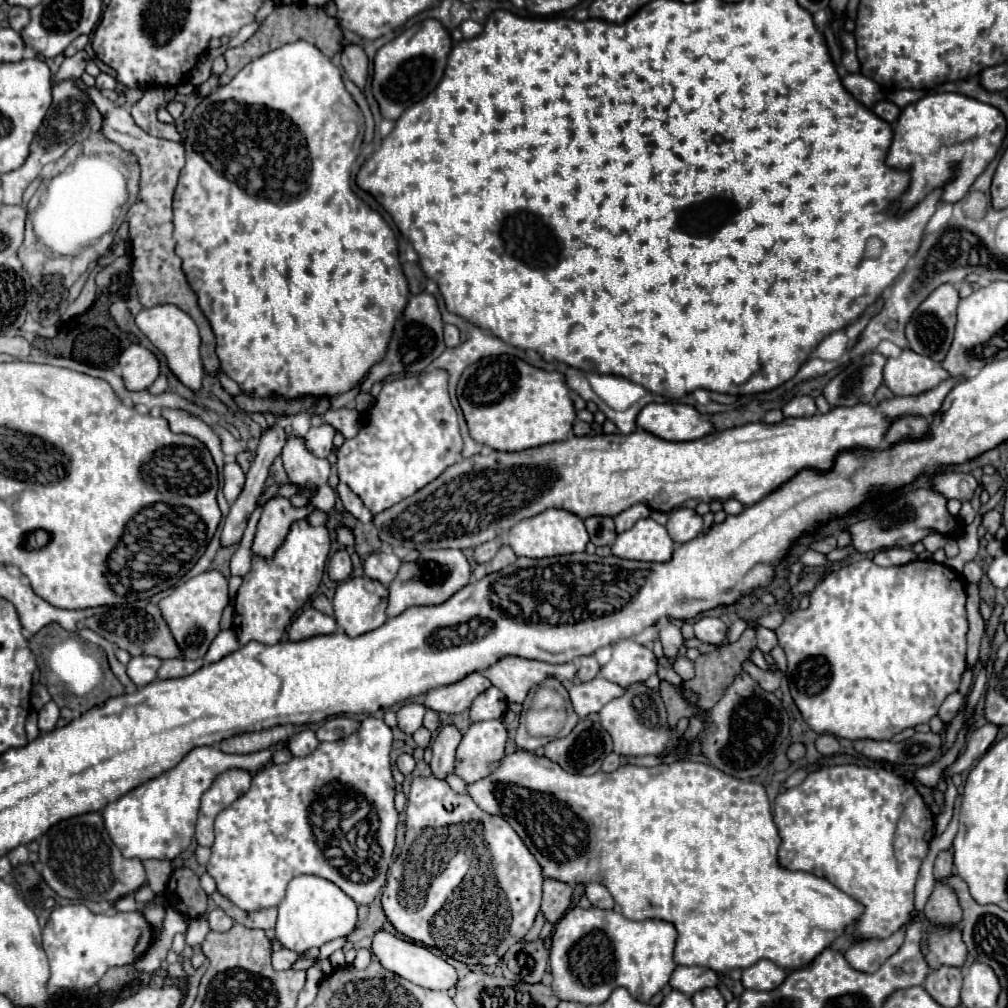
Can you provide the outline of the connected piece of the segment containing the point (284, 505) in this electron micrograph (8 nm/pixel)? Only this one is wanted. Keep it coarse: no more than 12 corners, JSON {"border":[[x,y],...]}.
{"border":[[270,499],[252,541],[252,555],[270,559],[292,523],[316,511]]}

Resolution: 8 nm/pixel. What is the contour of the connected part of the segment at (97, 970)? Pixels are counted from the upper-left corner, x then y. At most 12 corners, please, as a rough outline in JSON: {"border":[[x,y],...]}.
{"border":[[54,907],[48,985],[88,989],[154,943],[142,911]]}

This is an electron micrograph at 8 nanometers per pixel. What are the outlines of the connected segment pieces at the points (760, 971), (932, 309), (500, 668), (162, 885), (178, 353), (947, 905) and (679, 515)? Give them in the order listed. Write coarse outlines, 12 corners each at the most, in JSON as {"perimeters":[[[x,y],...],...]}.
{"perimeters":[[[768,959],[742,971],[746,989],[770,991],[786,971]],[[952,283],[934,289],[906,325],[910,349],[946,357],[960,295]],[[504,657],[484,671],[510,703],[546,677],[574,679],[574,663]],[[168,859],[142,861],[148,885],[154,893],[164,893],[172,875]],[[174,305],[142,309],[136,325],[170,371],[200,391],[196,323]],[[940,881],[926,903],[926,921],[954,927],[958,899]],[[680,507],[668,513],[666,529],[676,543],[702,533],[702,517]]]}

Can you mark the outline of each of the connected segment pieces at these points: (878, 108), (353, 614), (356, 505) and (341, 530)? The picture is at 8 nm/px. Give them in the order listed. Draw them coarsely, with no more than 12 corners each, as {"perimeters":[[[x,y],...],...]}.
{"perimeters":[[[878,101],[872,107],[880,119],[894,123],[900,109],[888,101]],[[368,577],[336,587],[334,619],[350,637],[384,625],[388,589]],[[346,483],[336,491],[346,511],[362,523],[372,521],[372,513]],[[346,525],[336,527],[336,541],[354,547],[354,533]]]}

